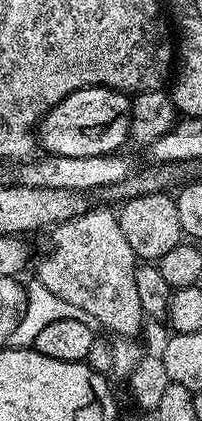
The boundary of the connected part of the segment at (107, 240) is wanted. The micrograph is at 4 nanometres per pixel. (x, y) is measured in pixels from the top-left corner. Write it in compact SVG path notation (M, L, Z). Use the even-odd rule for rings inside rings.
M91 206L49 232L50 252L39 261L36 279L60 301L84 309L99 328L112 331L113 336L138 337L144 316L136 294L136 256L124 238L117 214L109 206L101 206Z

